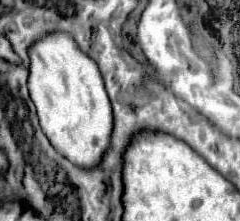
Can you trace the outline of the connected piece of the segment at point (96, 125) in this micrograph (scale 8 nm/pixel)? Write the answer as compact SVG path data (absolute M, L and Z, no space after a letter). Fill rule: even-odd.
M52 32L30 48L28 88L38 110L40 126L56 152L84 170L100 166L114 128L112 104L96 62L80 52L72 36Z

